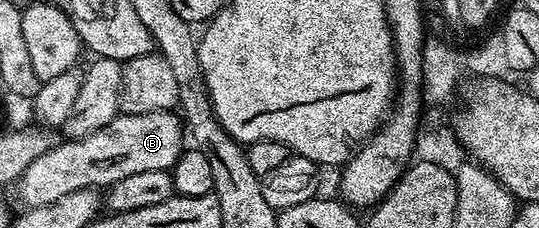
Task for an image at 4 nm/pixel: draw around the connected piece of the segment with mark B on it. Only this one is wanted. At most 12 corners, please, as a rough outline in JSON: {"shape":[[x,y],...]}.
{"shape":[[173,111],[121,113],[62,140],[16,182],[25,209],[172,170]]}

